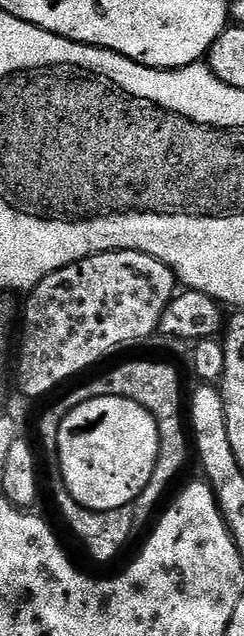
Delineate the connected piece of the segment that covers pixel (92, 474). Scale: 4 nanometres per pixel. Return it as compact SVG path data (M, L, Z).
M97 396L95 400L83 400L78 403L76 410L62 419L58 427L56 459L62 467L60 478L66 483L68 494L72 494L72 498L76 498L76 502L88 510L103 512L128 508L137 500L144 486L148 486L156 466L159 446L158 427L144 406L119 396Z

